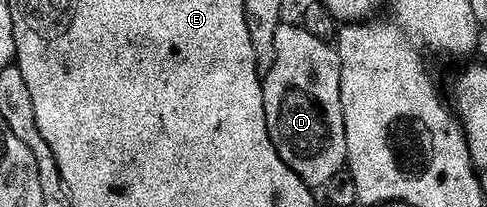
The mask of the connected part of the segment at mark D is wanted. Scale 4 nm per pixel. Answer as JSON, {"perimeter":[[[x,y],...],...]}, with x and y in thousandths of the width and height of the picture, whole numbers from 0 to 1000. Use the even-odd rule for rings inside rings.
{"perimeter":[[[595,101],[575,111],[569,140],[569,179],[565,184],[565,290],[561,295],[561,333],[552,333],[544,353],[540,386],[540,464],[544,469],[544,565],[552,604],[552,643],[561,700],[569,720],[569,739],[585,778],[585,797],[593,797],[593,816],[608,826],[620,865],[630,879],[632,903],[641,913],[669,908],[671,889],[682,874],[688,841],[713,807],[713,686],[708,681],[708,546],[700,507],[700,295],[696,290],[696,251],[669,188],[653,188],[643,179],[643,159],[634,159],[620,121],[606,130]]]}

